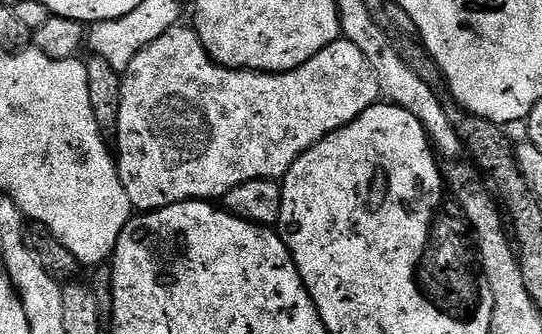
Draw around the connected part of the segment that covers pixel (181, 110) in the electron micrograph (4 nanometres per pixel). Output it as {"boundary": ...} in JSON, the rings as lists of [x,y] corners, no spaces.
{"boundary":[[[178,24],[163,32],[154,42],[147,44],[138,52],[135,60],[131,60],[128,68],[123,71],[121,99],[119,100],[119,120],[115,131],[115,137],[117,137],[117,146],[115,142],[117,171],[127,196],[133,202],[134,207],[141,212],[158,210],[160,206],[170,202],[207,200],[213,196],[211,194],[225,196],[228,195],[230,190],[234,190],[236,186],[252,178],[283,176],[289,171],[290,164],[296,160],[302,151],[309,149],[320,138],[324,138],[333,130],[338,130],[340,126],[345,126],[348,122],[357,118],[368,106],[372,106],[374,102],[378,101],[380,93],[381,89],[377,83],[377,77],[367,60],[367,56],[363,56],[363,52],[350,42],[336,40],[330,43],[329,46],[324,46],[318,54],[308,58],[302,66],[296,66],[294,70],[262,72],[244,68],[230,68],[214,61],[214,58],[203,48],[196,30],[188,25]]]}

